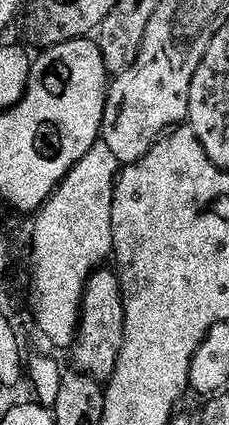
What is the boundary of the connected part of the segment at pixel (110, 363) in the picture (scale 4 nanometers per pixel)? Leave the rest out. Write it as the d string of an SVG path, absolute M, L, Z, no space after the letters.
M98 269L88 277L83 293L83 302L79 311L79 326L69 355L74 370L88 375L91 379L106 381L115 371L117 357L121 351L125 309L123 308L123 290L119 285L119 276L114 270Z

